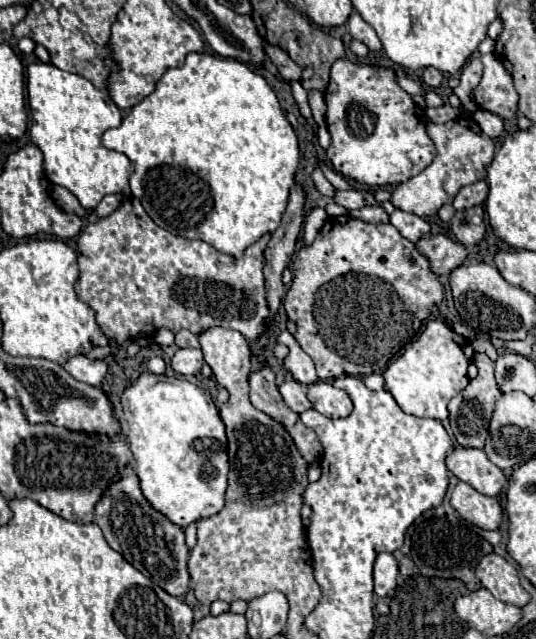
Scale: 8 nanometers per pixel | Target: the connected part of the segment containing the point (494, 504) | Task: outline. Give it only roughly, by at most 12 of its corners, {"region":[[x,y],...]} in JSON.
{"region":[[463,481],[451,507],[481,529],[499,529],[503,509],[497,497],[485,497]]}

